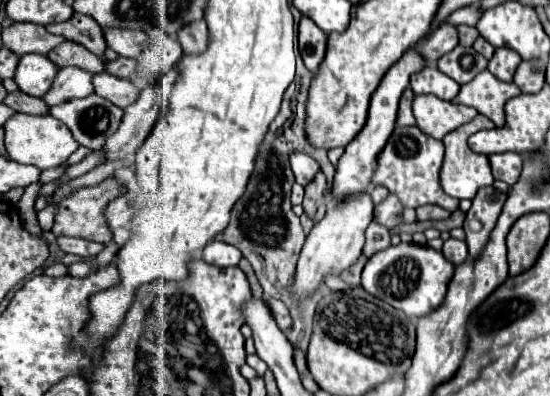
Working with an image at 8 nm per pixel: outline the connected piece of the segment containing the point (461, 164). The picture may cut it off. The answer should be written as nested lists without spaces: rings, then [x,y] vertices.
[[[477,114],[475,120],[471,120],[469,124],[463,124],[463,128],[457,128],[455,132],[449,132],[445,138],[443,138],[443,144],[445,144],[445,162],[443,162],[443,168],[441,168],[441,186],[443,190],[453,196],[453,198],[469,198],[473,200],[477,190],[483,188],[483,186],[491,186],[493,184],[493,176],[491,176],[491,168],[489,168],[489,160],[487,156],[483,154],[475,154],[469,146],[467,146],[467,138],[483,128],[495,128],[495,124]]]

